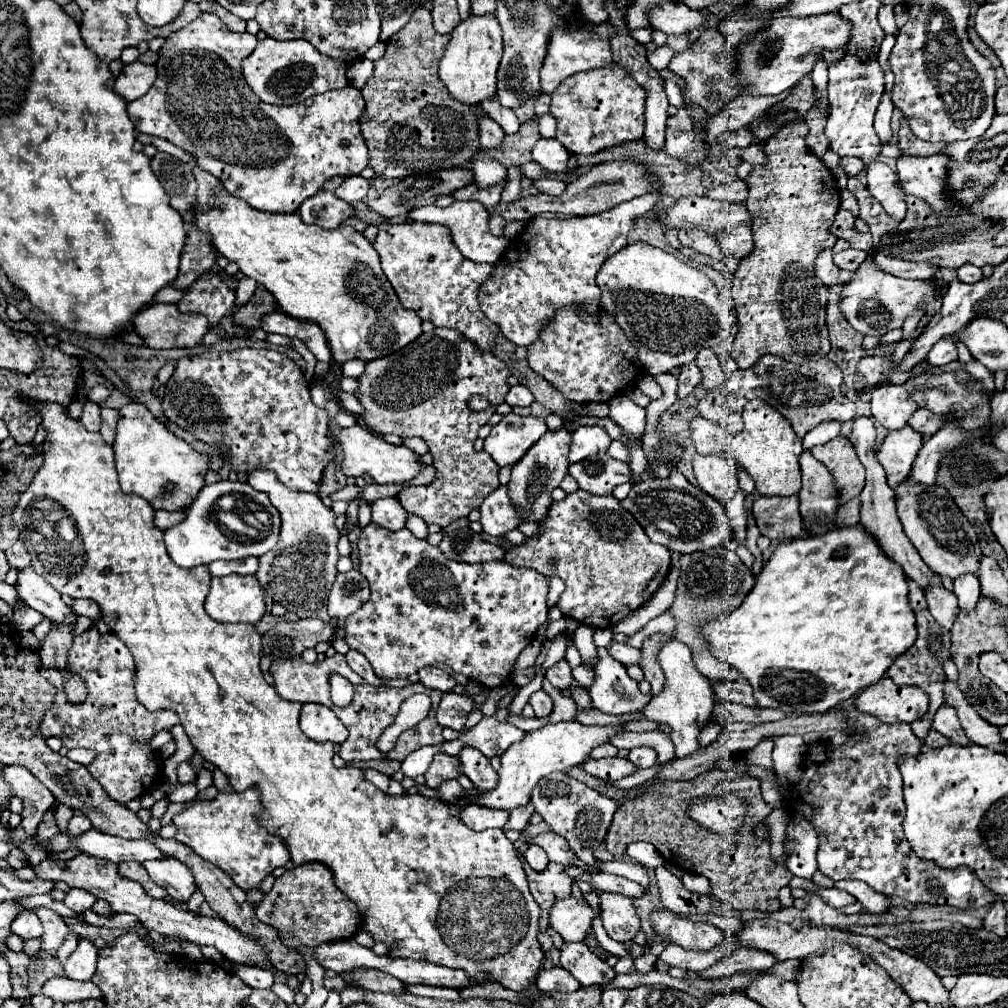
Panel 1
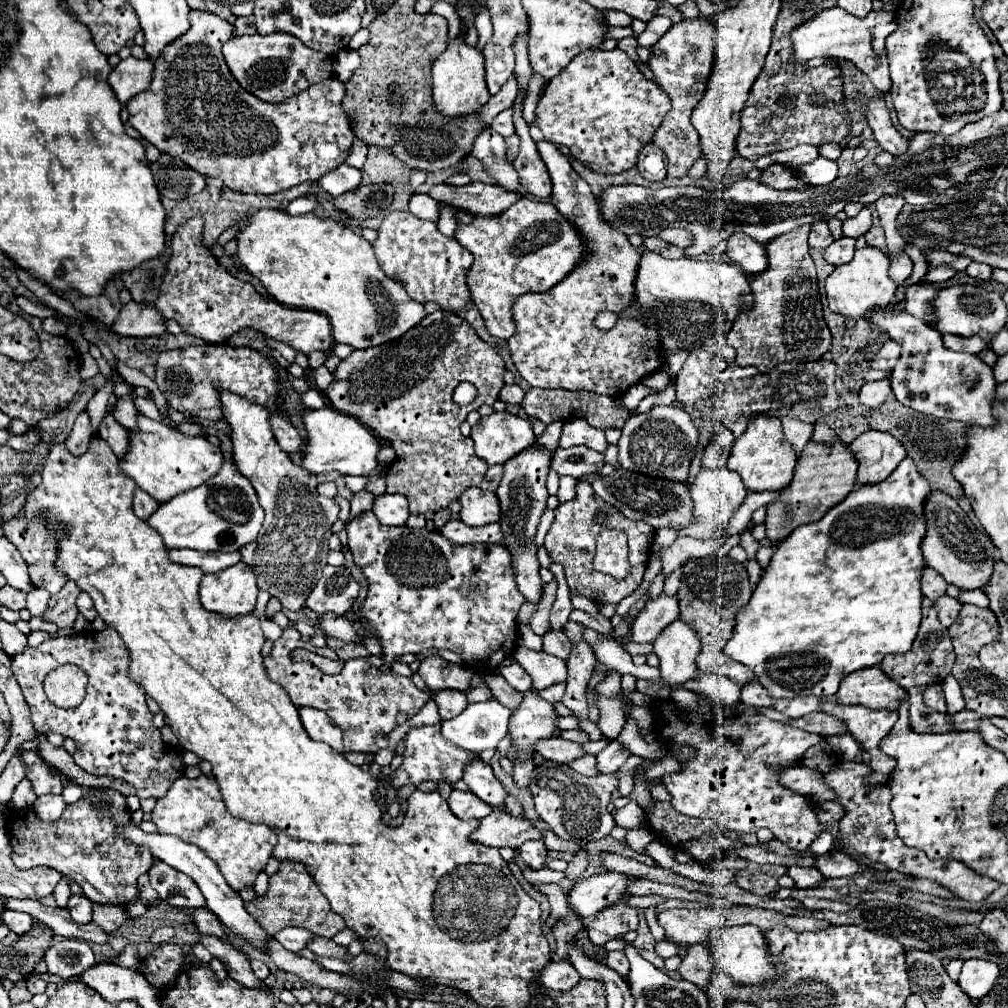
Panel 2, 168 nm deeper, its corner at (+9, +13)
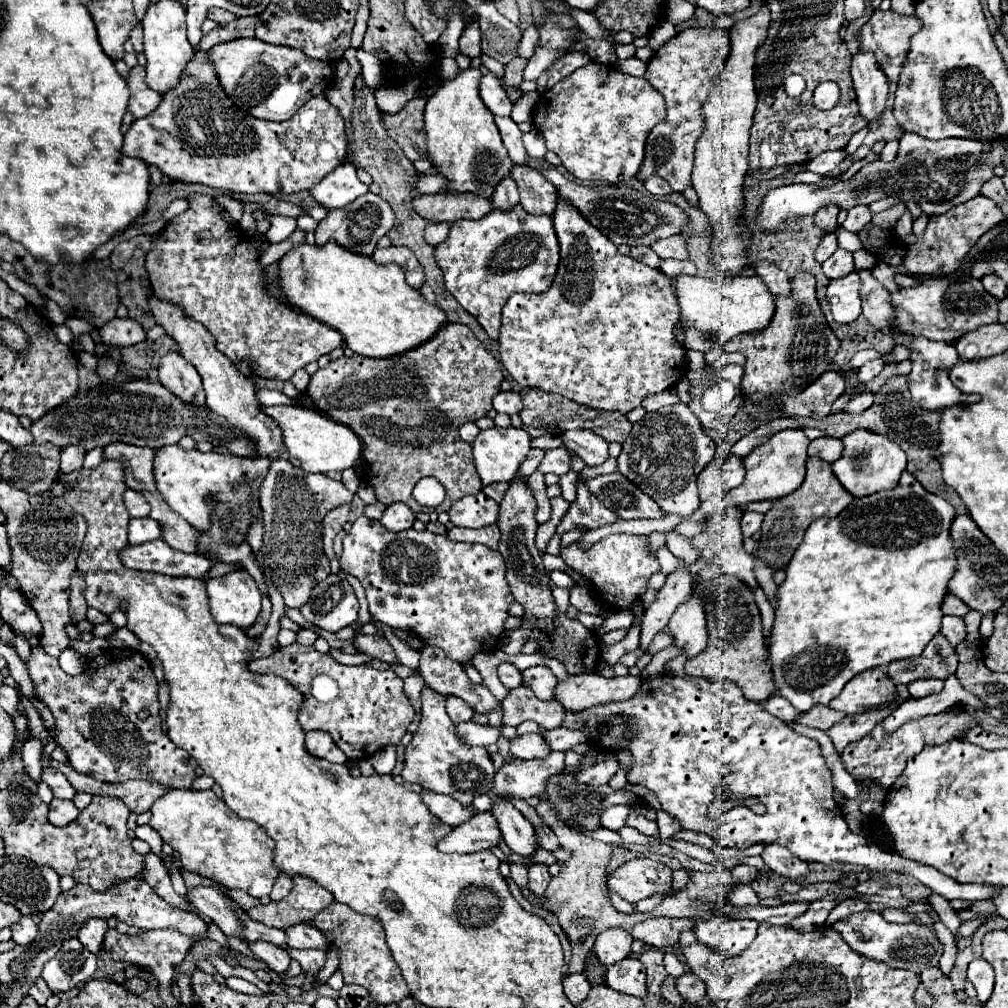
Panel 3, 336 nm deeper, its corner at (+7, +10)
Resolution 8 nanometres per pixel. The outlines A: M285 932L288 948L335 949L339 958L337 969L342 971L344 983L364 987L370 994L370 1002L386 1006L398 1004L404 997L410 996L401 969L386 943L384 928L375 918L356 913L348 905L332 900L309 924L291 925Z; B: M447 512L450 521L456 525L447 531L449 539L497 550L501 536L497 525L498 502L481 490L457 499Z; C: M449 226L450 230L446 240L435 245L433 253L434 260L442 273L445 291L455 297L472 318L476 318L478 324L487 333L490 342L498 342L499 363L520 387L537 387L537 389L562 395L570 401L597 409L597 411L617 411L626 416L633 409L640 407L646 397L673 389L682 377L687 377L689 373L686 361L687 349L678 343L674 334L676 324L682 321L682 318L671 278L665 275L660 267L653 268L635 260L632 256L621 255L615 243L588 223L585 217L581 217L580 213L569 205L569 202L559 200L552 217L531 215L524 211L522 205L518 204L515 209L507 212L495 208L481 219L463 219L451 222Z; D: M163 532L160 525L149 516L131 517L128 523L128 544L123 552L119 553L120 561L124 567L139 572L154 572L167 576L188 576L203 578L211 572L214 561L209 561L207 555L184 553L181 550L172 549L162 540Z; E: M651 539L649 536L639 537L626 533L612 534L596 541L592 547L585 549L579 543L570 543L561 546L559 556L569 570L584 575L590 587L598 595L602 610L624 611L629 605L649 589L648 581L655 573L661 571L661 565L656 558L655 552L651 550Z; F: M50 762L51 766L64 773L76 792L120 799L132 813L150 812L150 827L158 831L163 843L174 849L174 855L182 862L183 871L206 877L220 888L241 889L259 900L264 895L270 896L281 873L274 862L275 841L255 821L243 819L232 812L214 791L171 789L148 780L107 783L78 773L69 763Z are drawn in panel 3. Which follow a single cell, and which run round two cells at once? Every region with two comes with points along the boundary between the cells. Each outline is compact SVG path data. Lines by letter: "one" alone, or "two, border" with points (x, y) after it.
A: two, border (309, 924), (317, 928), (324, 935), (330, 948)
B: two, border (496, 524), (478, 527), (455, 526)
C: two, border (552, 217), (559, 246), (553, 280), (543, 292), (519, 291), (504, 302), (496, 340)
D: two, border (161, 538), (137, 544), (128, 544)
E: one
F: two, border (171, 789), (162, 794), (151, 805), (148, 809), (149, 811)

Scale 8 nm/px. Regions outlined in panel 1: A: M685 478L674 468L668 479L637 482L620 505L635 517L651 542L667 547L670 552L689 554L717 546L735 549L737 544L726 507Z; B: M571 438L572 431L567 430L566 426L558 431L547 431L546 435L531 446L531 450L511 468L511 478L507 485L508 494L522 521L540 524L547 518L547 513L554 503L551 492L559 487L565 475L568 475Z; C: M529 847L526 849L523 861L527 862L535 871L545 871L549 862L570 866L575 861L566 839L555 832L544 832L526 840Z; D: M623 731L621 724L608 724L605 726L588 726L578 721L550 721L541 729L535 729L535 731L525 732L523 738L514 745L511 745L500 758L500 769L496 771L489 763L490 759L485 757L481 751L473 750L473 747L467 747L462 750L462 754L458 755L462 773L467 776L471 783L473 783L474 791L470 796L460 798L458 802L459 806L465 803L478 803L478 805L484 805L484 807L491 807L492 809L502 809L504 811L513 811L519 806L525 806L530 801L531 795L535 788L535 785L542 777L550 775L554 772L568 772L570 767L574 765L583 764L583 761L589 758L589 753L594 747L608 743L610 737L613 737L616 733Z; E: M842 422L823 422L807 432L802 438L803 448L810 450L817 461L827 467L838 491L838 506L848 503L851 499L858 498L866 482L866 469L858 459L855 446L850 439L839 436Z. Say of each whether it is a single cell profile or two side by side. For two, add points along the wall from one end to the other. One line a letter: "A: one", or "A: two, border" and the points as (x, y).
A: one
B: one
C: two, border (529, 846), (539, 846), (550, 861)
D: two, border (498, 771), (497, 784), (493, 790), (485, 792), (480, 792), (477, 789), (474, 790)
E: two, border (838, 436), (835, 436), (828, 442), (814, 446), (810, 450)

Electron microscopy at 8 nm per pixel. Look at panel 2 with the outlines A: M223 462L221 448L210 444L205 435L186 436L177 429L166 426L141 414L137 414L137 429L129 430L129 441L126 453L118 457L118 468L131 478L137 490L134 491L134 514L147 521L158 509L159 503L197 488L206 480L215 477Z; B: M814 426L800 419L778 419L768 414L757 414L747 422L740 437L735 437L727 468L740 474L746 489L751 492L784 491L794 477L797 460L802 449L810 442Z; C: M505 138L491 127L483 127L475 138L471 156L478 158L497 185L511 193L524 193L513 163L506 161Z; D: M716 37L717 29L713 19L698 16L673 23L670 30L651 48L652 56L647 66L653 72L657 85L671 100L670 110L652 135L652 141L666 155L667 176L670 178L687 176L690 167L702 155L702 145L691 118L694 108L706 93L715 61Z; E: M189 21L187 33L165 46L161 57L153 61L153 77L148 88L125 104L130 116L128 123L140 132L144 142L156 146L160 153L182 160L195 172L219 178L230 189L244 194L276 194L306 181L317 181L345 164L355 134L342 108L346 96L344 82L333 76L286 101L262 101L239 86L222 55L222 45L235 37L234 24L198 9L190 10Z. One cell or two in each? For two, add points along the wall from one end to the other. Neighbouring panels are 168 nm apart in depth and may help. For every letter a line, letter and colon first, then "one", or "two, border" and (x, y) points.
A: two, border (137, 488), (140, 487), (158, 503)
B: two, border (781, 419), (784, 438), (798, 457)
C: one
D: one
E: one

